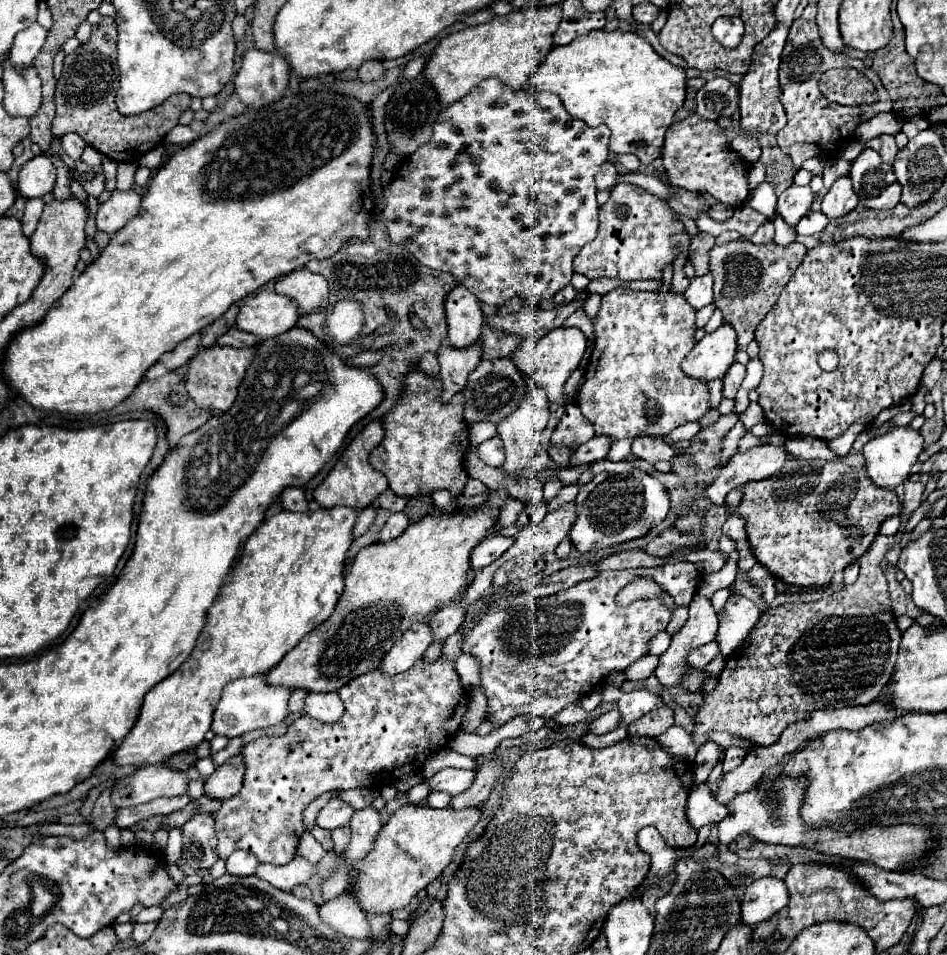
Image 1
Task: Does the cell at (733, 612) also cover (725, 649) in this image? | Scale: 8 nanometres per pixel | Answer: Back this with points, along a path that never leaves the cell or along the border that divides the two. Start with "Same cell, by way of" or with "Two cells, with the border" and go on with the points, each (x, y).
Same cell, by way of (736, 626)

